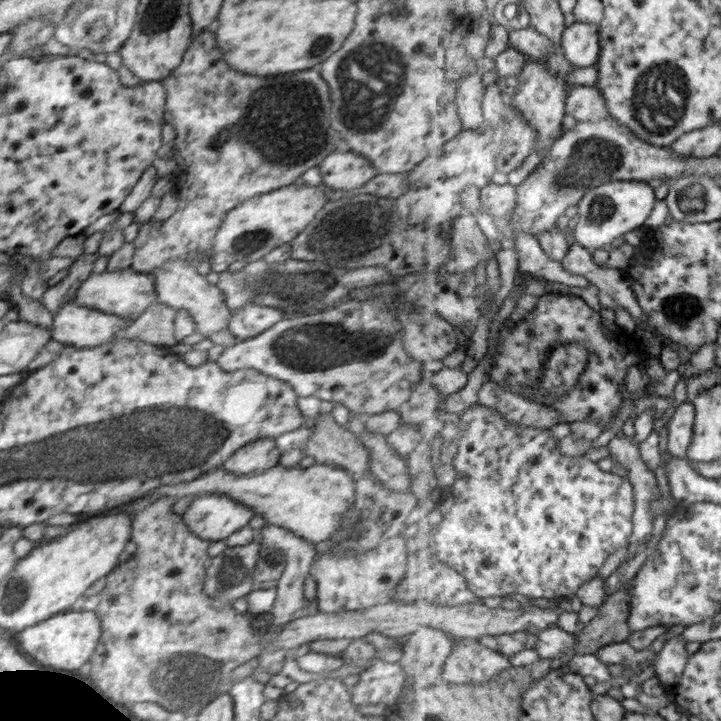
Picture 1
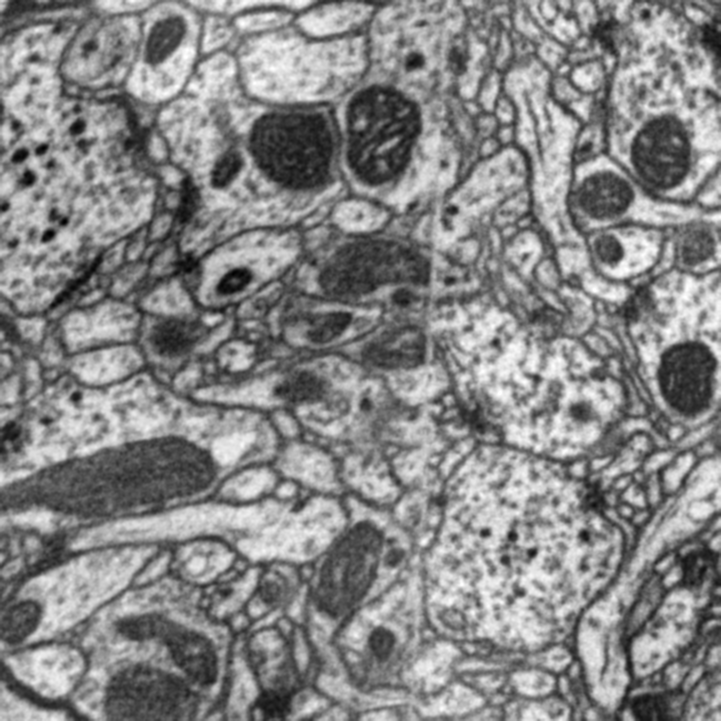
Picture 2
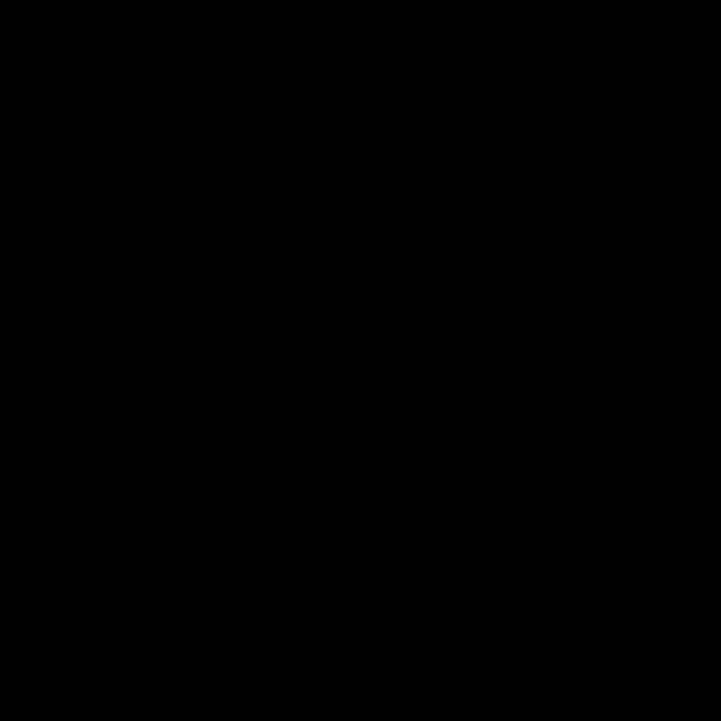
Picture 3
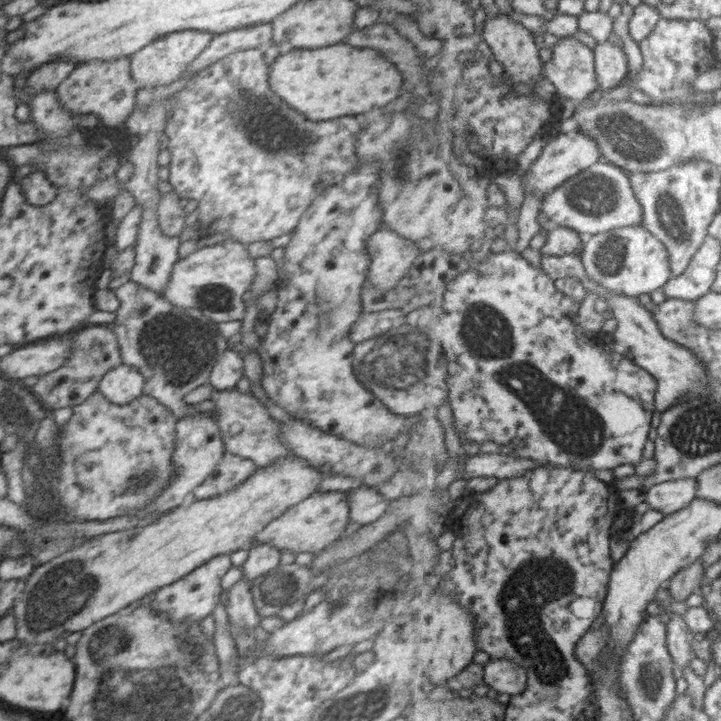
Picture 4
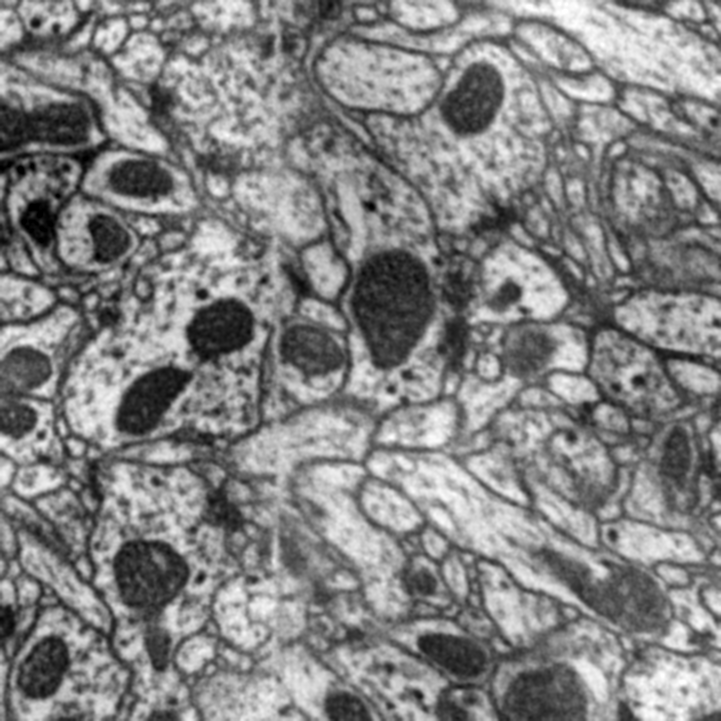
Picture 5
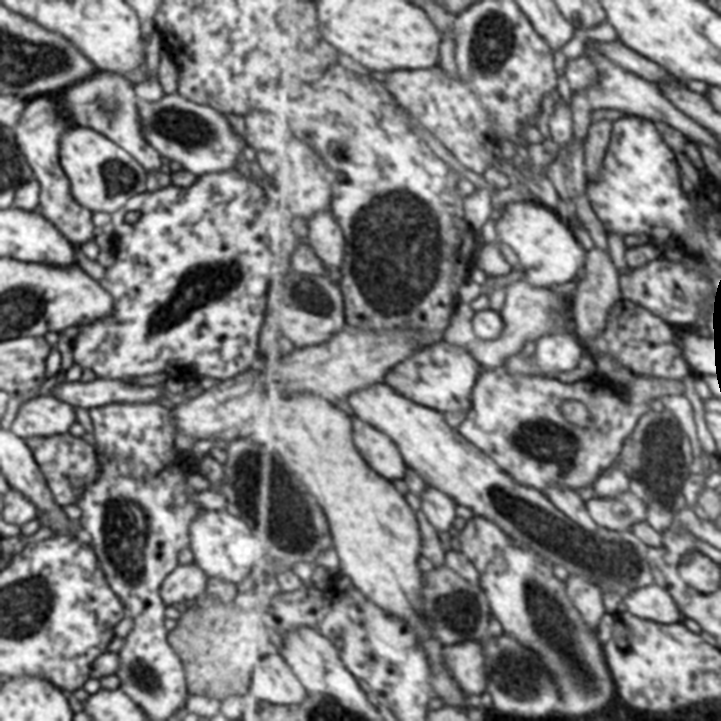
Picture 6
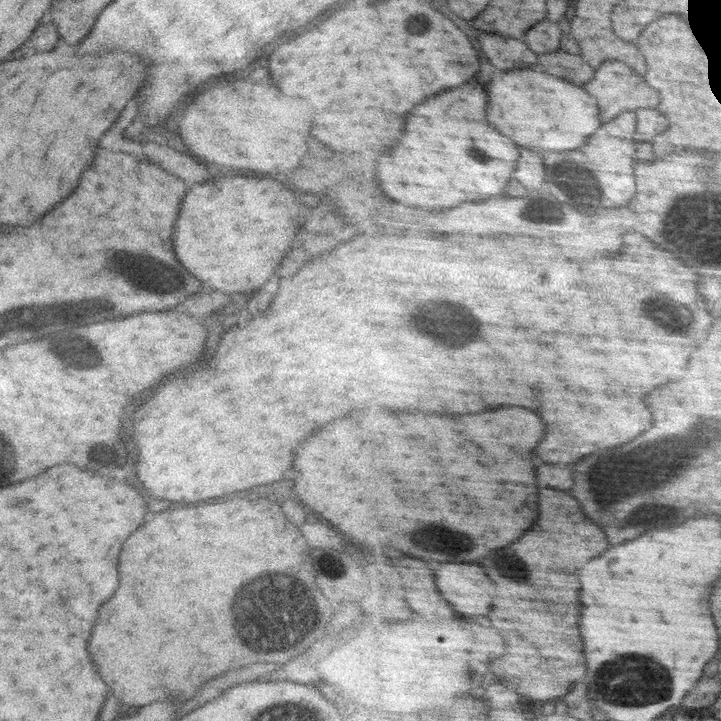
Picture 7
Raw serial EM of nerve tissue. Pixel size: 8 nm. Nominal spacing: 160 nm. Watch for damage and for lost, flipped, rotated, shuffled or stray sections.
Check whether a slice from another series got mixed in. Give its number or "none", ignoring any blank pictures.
7

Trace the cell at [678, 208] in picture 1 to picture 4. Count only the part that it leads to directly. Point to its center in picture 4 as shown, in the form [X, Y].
[697, 281]

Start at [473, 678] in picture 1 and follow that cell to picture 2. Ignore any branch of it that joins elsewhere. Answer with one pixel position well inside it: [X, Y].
[371, 554]

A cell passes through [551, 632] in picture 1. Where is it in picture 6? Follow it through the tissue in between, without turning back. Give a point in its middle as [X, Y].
[187, 582]

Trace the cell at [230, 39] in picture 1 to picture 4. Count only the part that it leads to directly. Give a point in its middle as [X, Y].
[337, 81]

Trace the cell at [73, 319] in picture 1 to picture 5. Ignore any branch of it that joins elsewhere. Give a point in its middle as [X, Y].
[579, 390]

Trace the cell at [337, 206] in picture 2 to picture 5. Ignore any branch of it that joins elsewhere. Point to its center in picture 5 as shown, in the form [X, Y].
[328, 274]

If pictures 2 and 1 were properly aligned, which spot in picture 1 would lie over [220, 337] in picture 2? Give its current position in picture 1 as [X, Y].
[220, 299]

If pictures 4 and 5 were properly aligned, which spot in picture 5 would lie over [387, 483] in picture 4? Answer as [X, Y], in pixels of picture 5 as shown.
[316, 475]

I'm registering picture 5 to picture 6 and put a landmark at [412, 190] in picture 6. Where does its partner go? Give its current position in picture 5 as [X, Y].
[408, 235]

